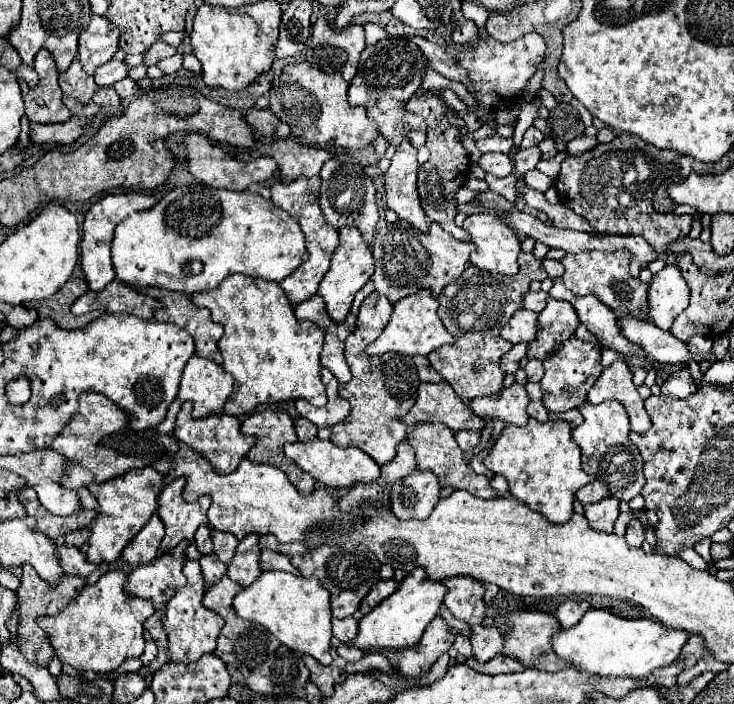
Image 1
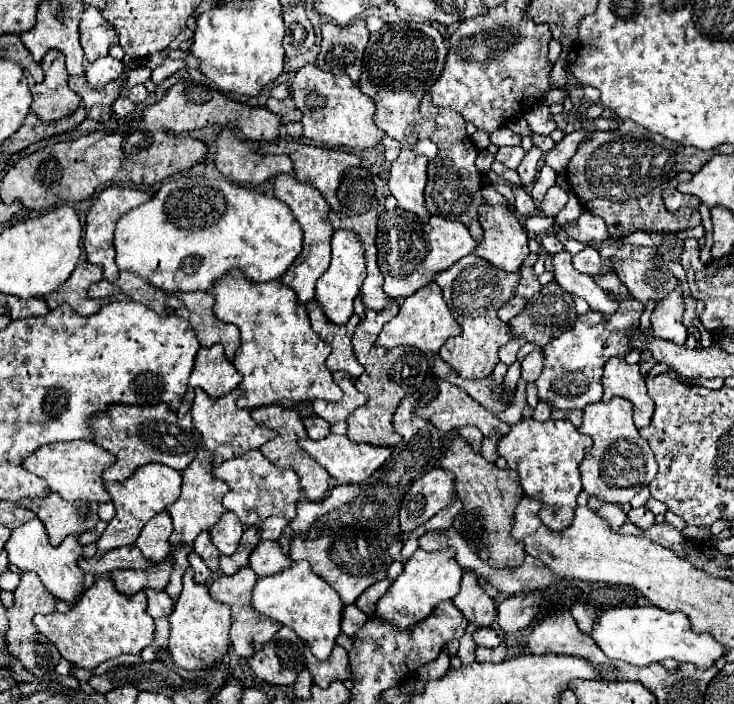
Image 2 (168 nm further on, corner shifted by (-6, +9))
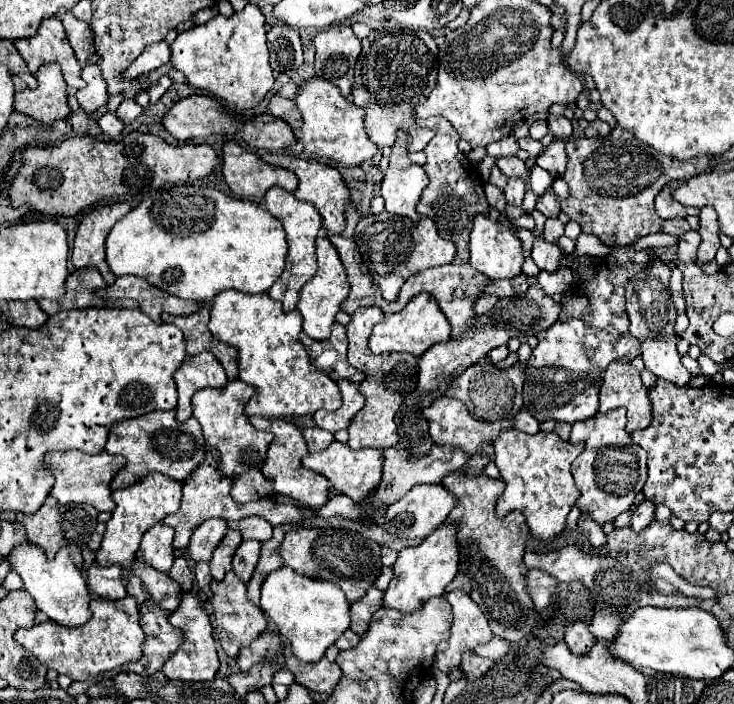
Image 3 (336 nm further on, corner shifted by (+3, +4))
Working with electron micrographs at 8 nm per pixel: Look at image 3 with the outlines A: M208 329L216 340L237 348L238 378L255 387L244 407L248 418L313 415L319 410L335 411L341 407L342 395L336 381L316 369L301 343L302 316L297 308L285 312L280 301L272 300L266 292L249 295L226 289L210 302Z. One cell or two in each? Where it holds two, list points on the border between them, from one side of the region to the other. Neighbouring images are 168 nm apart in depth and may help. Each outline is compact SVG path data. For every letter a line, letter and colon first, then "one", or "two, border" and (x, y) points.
A: one

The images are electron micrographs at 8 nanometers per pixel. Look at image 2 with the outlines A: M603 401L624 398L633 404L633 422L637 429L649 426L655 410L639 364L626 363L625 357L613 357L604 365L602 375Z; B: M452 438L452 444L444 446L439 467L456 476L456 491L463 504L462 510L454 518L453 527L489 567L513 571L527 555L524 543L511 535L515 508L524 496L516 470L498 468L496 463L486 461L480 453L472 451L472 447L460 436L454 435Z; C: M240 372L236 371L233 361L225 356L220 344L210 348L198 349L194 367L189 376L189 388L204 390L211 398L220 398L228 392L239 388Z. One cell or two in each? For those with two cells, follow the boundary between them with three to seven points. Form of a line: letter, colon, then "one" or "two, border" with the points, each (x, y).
A: one
B: one
C: one

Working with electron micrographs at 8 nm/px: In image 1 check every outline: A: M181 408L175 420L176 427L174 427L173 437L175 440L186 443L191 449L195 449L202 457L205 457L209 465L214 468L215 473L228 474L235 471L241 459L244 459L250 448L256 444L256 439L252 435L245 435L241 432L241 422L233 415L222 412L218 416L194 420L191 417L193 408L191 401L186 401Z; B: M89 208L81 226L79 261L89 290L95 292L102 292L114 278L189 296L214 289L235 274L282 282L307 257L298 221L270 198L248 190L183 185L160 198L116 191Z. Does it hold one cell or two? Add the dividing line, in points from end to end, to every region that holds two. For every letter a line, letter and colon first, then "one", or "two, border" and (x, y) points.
A: one
B: two, border (158, 198), (149, 208), (138, 210), (128, 215), (113, 230), (110, 258), (116, 277)

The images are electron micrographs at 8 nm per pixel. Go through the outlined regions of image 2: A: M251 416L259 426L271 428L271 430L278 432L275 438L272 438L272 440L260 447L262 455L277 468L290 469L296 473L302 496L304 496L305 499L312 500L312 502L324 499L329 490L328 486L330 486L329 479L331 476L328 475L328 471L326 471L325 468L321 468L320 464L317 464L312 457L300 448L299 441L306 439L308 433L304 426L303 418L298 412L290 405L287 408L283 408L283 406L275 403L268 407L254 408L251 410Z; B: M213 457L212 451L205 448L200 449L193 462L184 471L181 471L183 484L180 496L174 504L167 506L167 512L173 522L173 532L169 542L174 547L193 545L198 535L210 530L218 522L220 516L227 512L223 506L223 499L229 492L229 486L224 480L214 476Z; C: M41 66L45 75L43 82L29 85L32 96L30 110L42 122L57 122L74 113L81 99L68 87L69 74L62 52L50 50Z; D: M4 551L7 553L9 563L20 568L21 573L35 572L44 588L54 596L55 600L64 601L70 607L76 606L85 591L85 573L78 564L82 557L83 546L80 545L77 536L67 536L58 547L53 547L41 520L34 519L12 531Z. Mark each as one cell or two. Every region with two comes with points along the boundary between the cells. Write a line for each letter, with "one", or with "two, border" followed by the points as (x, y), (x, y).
A: one
B: one
C: one
D: one

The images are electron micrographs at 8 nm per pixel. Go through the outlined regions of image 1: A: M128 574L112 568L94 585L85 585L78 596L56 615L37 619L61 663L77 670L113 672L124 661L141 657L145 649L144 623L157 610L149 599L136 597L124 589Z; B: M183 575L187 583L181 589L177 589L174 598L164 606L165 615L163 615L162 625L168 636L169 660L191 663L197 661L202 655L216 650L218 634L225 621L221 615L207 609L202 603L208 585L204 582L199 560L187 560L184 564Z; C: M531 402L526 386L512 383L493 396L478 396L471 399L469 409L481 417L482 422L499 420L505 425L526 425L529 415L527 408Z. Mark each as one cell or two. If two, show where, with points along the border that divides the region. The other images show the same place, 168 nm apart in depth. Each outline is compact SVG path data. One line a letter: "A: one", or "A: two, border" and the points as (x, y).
A: one
B: one
C: one

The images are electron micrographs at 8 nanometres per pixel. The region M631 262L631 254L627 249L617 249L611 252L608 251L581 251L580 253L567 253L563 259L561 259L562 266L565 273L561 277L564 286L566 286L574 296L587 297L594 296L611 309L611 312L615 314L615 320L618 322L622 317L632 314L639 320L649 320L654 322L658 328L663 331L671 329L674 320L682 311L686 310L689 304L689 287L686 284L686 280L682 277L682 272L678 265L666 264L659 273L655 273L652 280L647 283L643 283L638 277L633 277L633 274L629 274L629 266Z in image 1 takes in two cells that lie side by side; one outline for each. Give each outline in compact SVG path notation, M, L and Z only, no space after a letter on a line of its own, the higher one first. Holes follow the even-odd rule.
M617 249L608 251L581 251L580 253L567 253L561 259L565 273L561 277L566 286L574 296L587 297L594 296L611 309L618 322L622 317L632 314L639 320L649 320L649 305L647 283L643 283L638 277L629 274L631 254L627 249Z
M666 264L659 273L655 273L649 282L647 294L649 305L649 321L654 322L663 331L671 329L674 320L682 311L686 310L689 304L689 287L682 277L682 272L678 265Z

